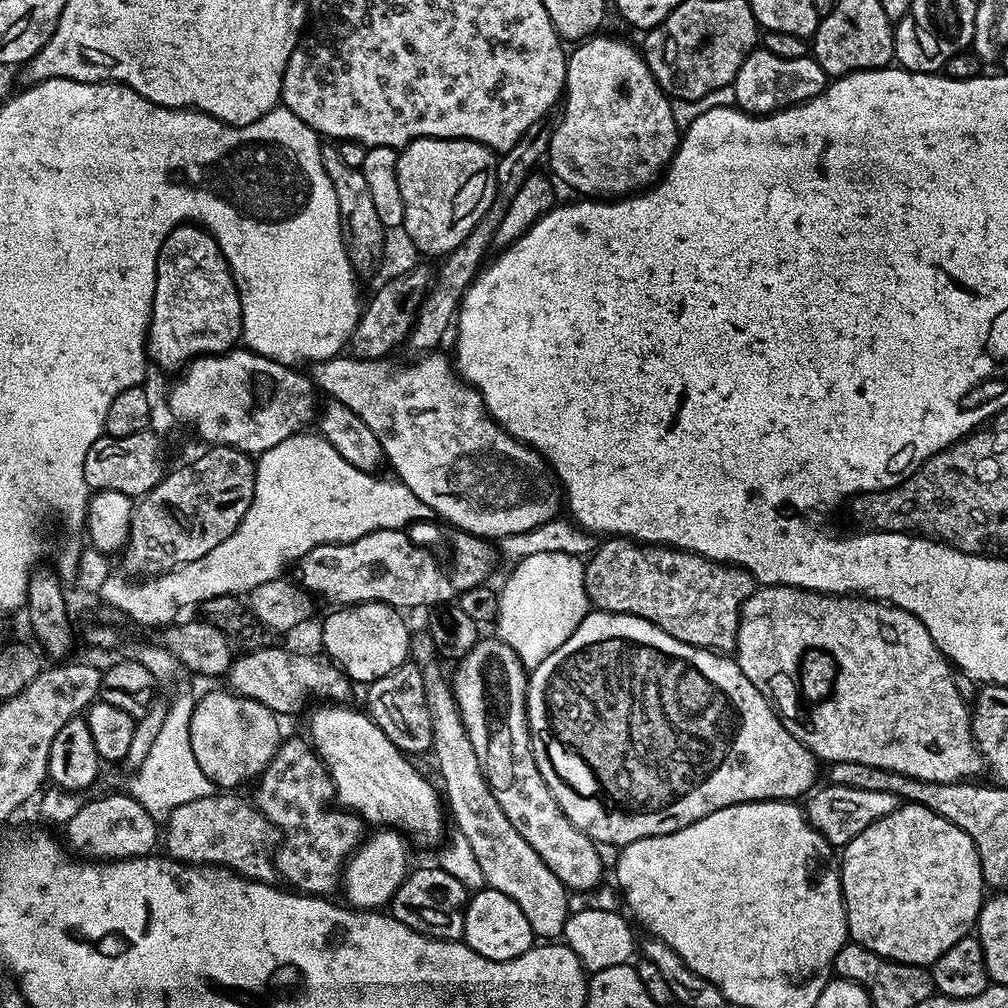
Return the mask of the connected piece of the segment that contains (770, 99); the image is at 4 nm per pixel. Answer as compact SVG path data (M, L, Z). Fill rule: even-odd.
M760 46L749 52L742 66L738 66L738 74L732 79L731 86L736 95L735 107L754 116L766 116L782 108L806 103L823 92L829 83L830 77L824 73L822 66L818 66L815 56L779 56Z

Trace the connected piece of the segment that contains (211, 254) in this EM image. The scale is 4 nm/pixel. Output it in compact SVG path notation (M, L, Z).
M193 223L178 225L162 242L160 256L156 259L156 289L152 295L152 319L148 322L148 330L146 333L146 352L150 357L151 363L153 360L160 368L176 368L175 370L180 370L198 356L215 356L221 352L227 352L235 345L232 344L235 340L239 341L241 339L243 326L240 295L238 294L236 283L232 277L232 271L228 268L228 263L222 254L222 250L218 246L218 242L205 228L199 227Z

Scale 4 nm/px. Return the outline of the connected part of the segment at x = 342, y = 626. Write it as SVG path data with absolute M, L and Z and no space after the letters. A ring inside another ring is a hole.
M354 604L340 606L324 620L320 640L324 643L327 659L336 664L348 679L361 680L364 686L390 674L409 659L410 631L408 624L395 607L388 604Z

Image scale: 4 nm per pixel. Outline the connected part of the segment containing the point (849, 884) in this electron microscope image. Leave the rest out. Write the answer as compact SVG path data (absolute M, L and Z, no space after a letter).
M901 803L900 807L895 808L890 814L886 814L886 818L878 818L878 822L866 826L866 830L862 830L862 834L858 834L851 842L843 845L838 863L851 943L860 944L866 950L870 950L882 958L897 960L903 964L931 966L938 958L942 958L942 954L946 954L946 950L950 950L950 946L954 946L954 942L958 942L975 929L976 920L980 916L980 908L986 899L986 885L975 842L962 830L958 830L958 826L954 826L954 822L942 818L934 810L927 808L925 804Z

